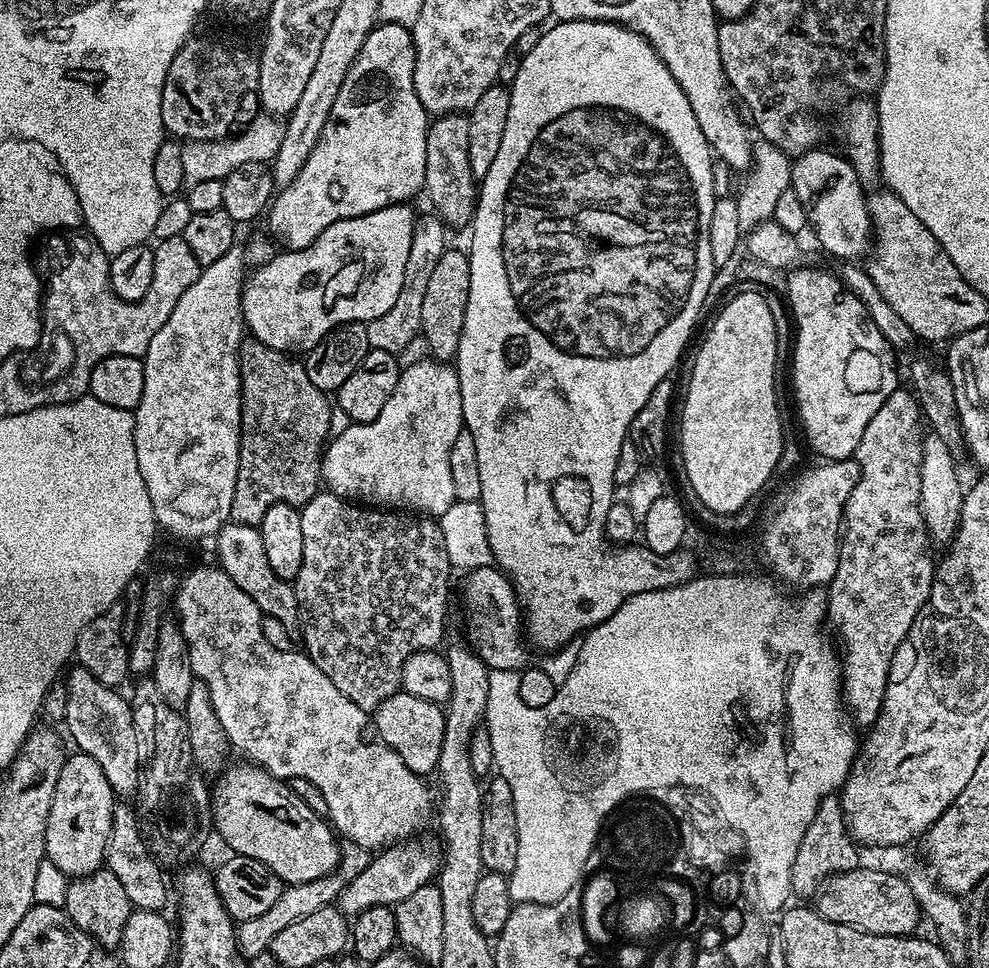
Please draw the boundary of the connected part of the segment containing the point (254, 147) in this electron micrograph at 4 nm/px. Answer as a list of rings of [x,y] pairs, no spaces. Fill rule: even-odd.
[[[261,114],[251,120],[243,132],[237,132],[226,140],[190,140],[182,147],[182,174],[185,185],[206,182],[210,178],[225,180],[238,166],[246,162],[268,164],[278,154],[278,146],[284,137],[281,121],[271,114]]]

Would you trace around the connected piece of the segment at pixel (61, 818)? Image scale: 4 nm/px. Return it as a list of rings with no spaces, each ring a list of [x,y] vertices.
[[[76,750],[65,759],[54,788],[46,822],[44,854],[50,863],[68,878],[89,876],[97,872],[108,855],[108,839],[112,829],[112,816],[118,807],[118,797],[112,791],[102,766],[85,752]]]

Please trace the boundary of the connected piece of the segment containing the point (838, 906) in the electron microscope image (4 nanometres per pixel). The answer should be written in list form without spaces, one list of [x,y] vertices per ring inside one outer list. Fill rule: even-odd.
[[[867,866],[829,876],[814,897],[814,907],[830,922],[879,936],[911,936],[922,923],[920,905],[905,877]]]

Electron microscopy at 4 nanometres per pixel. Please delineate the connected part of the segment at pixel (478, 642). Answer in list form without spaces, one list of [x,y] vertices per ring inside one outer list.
[[[495,566],[479,567],[478,570],[467,573],[464,579],[462,598],[469,645],[483,658],[484,664],[491,671],[500,674],[519,673],[529,663],[529,649],[525,647],[522,609],[520,601],[516,599],[516,589],[512,587],[511,579]]]

